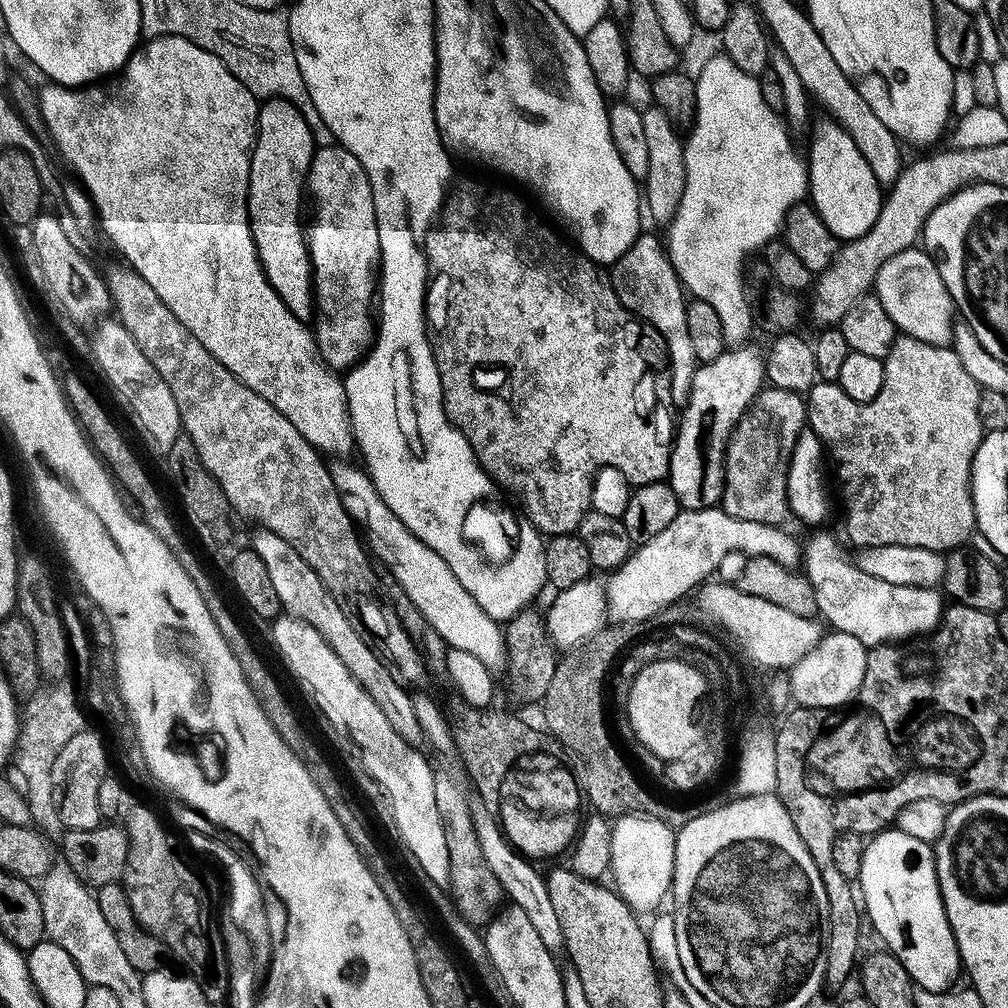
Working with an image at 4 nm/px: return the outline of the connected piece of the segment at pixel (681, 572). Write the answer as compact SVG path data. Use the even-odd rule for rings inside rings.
M720 506L702 510L682 510L674 518L674 522L670 522L670 526L666 526L662 534L658 534L658 538L639 545L625 564L611 573L606 582L607 619L617 624L639 625L640 620L650 619L655 612L656 615L663 613L664 608L671 606L676 601L683 601L692 587L695 589L703 585L711 577L708 575L711 572L713 575L719 569L722 558L731 552L742 552L749 558L769 556L779 564L795 565L801 559L802 548L801 545L796 545L795 538L787 536L784 530L783 527L772 524L742 522L738 518L730 518L730 514L726 514L723 507Z

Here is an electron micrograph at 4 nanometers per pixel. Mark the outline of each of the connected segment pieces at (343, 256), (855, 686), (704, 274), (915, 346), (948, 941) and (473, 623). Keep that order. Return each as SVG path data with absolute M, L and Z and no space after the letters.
M333 142L313 151L306 192L316 211L312 225L306 228L308 257L312 259L316 349L329 368L351 370L364 359L374 339L380 247L370 178L350 150Z
M835 630L829 633L829 636L828 633L821 635L814 650L810 650L810 654L806 654L790 669L789 676L792 677L787 677L786 683L790 689L791 699L796 699L797 705L805 708L842 708L856 696L856 691L862 686L862 678L866 674L868 648L862 642L858 642L854 634Z
M723 54L712 56L704 64L700 76L695 77L696 81L696 118L692 121L692 127L684 140L684 161L686 162L686 190L682 196L680 209L676 211L666 231L666 251L672 260L674 270L680 275L680 283L695 299L710 302L714 310L718 310L718 318L722 318L722 334L725 341L732 346L740 346L754 329L754 317L750 307L750 296L746 291L746 265L749 263L751 252L759 253L764 245L770 240L777 239L778 233L784 227L784 219L788 211L794 205L801 203L809 195L810 185L808 182L808 165L805 157L796 153L796 148L792 145L793 133L782 119L781 113L768 105L768 100L764 97L764 92L760 89L760 80L755 76L746 74L746 70L738 70L730 57Z
M900 334L890 346L888 355L883 357L883 362L884 377L882 378L882 390L878 390L878 398L865 404L855 404L853 400L846 398L846 394L840 389L839 384L825 383L823 385L824 401L820 404L820 408L824 412L809 411L806 416L806 424L820 439L823 451L826 456L828 454L833 466L836 467L836 480L840 483L840 496L844 499L844 512L848 515L844 520L844 532L848 535L850 543L856 544L857 549L893 544L894 546L925 548L947 554L954 548L967 545L971 541L968 539L971 538L972 532L974 536L977 531L976 511L972 501L972 463L980 440L985 434L982 422L978 418L978 398L982 390L978 386L978 382L974 382L974 378L970 378L970 374L962 366L962 361L958 359L958 354L954 349L943 344L922 342L913 336Z
M881 830L867 841L861 872L858 879L858 892L862 897L862 908L866 920L884 939L883 947L893 952L906 966L913 985L922 992L947 992L959 976L962 976L960 951L952 933L950 922L942 902L942 894L936 877L936 854L932 844L922 842L922 838L910 838L910 834L899 830Z
M344 460L331 465L335 489L342 498L343 508L350 514L354 524L360 527L369 553L384 564L387 573L400 582L412 603L422 616L441 634L447 645L465 650L478 658L493 676L507 671L508 656L501 625L486 614L478 602L434 550L430 550L381 500L367 471L354 467Z

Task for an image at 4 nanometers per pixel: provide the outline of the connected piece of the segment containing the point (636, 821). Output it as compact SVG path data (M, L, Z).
M633 814L615 817L612 824L612 866L610 876L611 879L616 879L616 884L614 883L615 891L619 892L633 912L637 914L643 914L643 912L648 912L647 914L655 913L661 907L659 904L663 902L664 896L666 900L666 897L671 893L672 872L675 870L675 842L676 832L673 825L655 820L652 816Z

